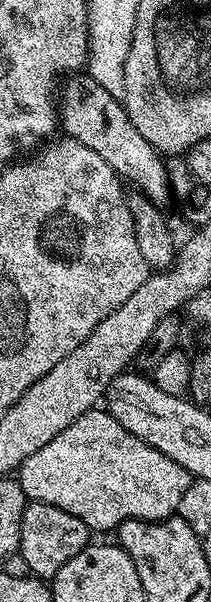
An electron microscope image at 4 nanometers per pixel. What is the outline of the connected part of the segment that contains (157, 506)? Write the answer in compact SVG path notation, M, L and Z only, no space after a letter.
M97 407L86 411L86 415L78 415L78 419L74 419L74 423L70 423L70 427L66 427L66 431L54 435L54 439L50 439L50 443L46 443L46 447L38 447L38 451L34 451L34 455L30 455L30 459L26 459L20 465L18 480L29 501L46 503L50 507L62 507L62 511L70 511L70 515L82 519L82 523L86 523L86 527L90 531L96 531L96 529L116 531L119 530L123 521L164 521L167 517L173 516L182 501L182 495L190 487L194 478L192 474L186 471L186 467L174 463L174 459L162 455L162 451L158 451L154 447L142 443L142 439L130 435L130 431L126 431L126 427L122 427L122 423L118 423L118 419L114 419L103 408Z

